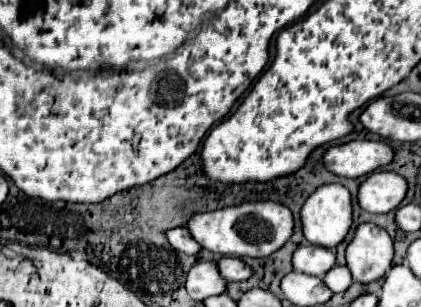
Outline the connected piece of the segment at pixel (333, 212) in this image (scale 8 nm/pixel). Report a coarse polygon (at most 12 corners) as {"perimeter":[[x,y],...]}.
{"perimeter":[[319,186],[303,204],[305,238],[341,244],[353,224],[351,192]]}

